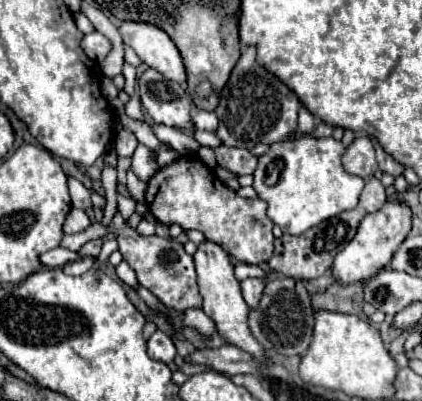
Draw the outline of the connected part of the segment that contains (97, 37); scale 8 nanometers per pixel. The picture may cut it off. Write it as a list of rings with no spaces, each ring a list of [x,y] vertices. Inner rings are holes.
[[[93,31],[93,33],[83,35],[81,47],[83,47],[83,51],[85,51],[87,57],[101,61],[111,51],[111,41],[105,35],[101,35],[99,31]]]

